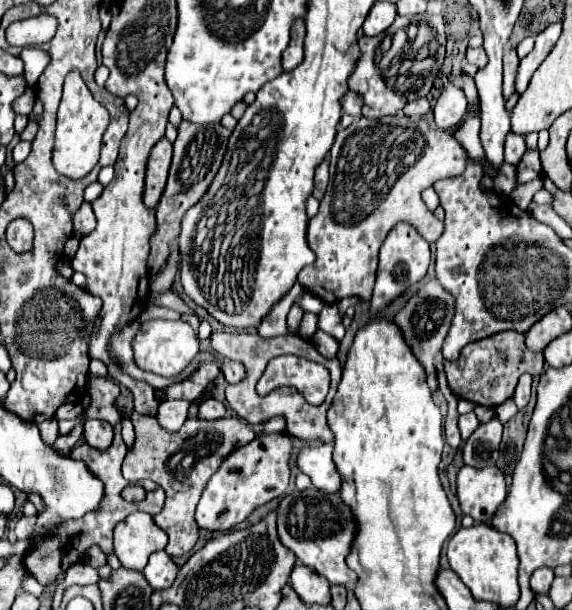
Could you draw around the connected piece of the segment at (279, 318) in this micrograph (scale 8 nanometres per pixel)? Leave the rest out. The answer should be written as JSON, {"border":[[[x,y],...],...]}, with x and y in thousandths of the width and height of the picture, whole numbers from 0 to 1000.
{"border":[[[517,461],[514,470],[510,470],[510,474],[483,497],[483,503],[476,503],[472,513],[455,526],[455,533],[451,533],[451,539],[448,539],[451,549],[455,549],[455,552],[483,552],[483,549],[503,546],[503,539],[500,539],[500,516],[503,516],[510,497],[514,497],[517,490],[524,490],[528,480],[531,480],[531,474],[528,474],[528,467]]]}

